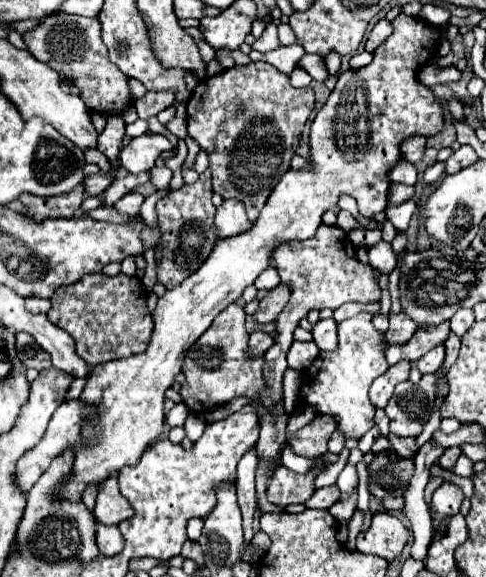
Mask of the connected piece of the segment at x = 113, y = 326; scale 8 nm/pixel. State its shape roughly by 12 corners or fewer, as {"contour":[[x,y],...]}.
{"contour":[[86,274],[50,322],[90,366],[140,354],[154,324],[136,276]]}

